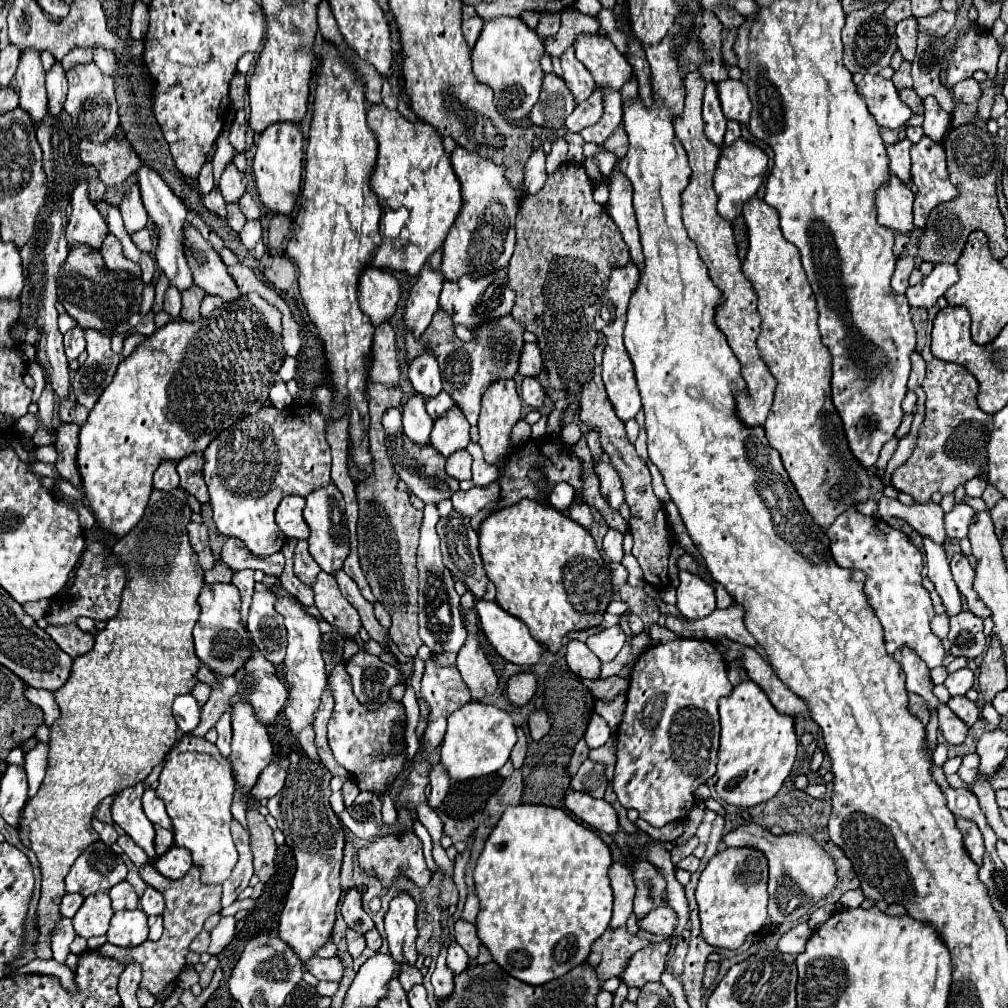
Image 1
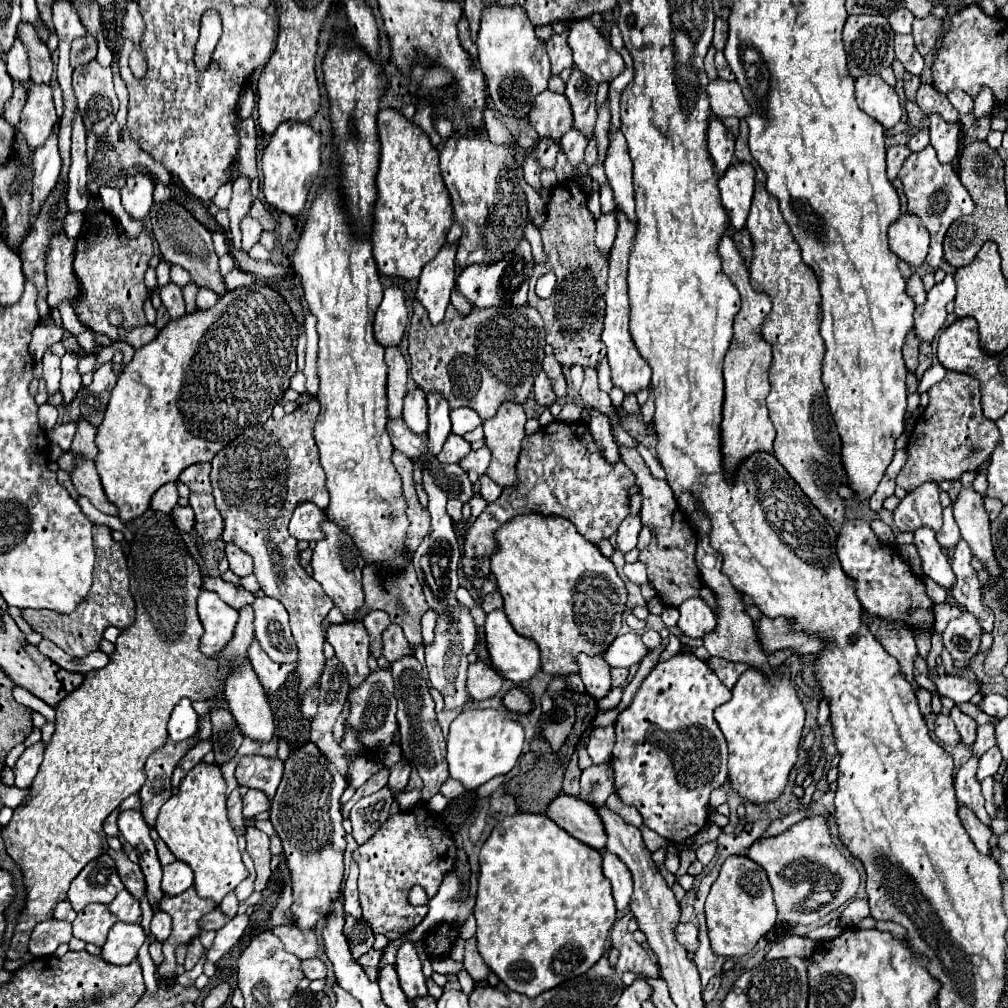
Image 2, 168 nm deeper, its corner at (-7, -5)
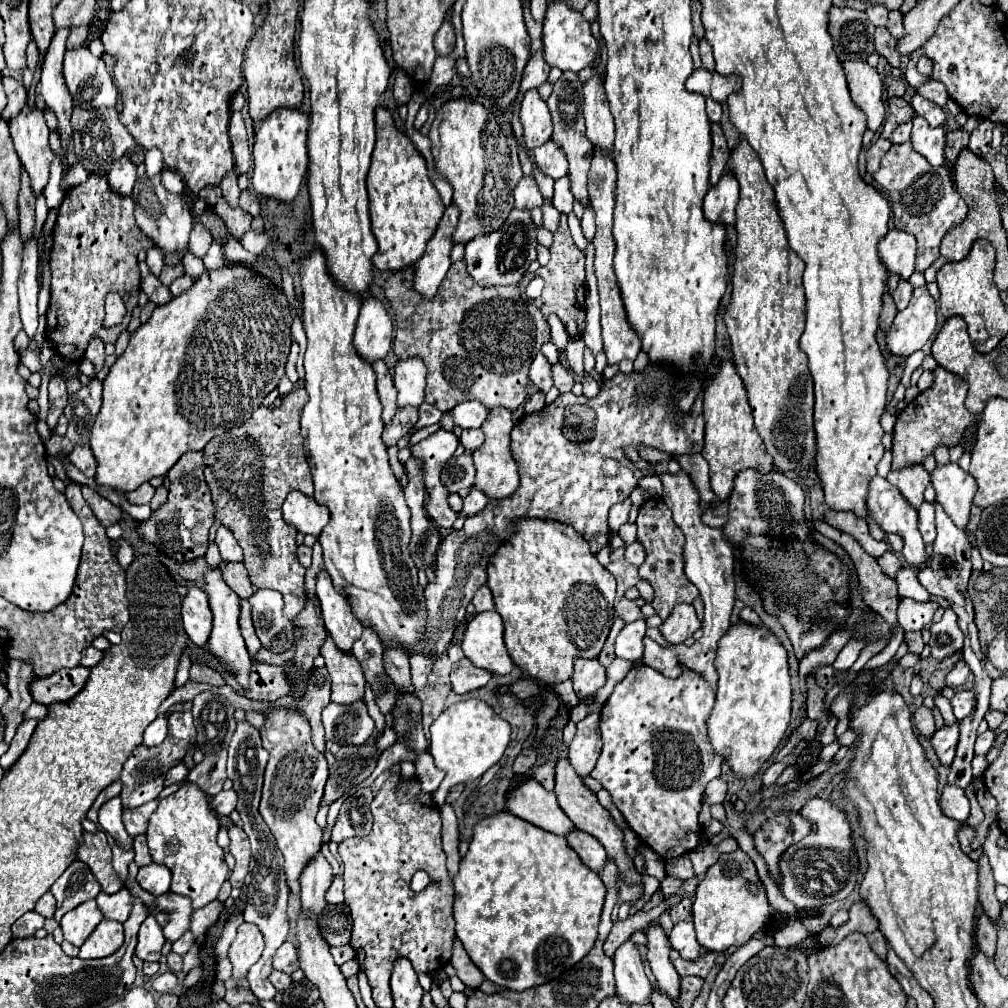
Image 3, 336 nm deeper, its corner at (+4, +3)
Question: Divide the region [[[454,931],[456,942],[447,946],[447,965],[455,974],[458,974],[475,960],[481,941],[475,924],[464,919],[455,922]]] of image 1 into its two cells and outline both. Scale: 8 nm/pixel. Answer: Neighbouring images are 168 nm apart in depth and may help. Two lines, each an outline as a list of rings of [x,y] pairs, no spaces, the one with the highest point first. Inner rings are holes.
[[[459,919],[454,924],[454,931],[456,943],[464,948],[464,951],[466,951],[473,962],[478,955],[481,944],[478,938],[477,927],[469,921]]]
[[[450,943],[448,947],[447,965],[455,974],[461,973],[472,963],[464,948],[458,943]]]

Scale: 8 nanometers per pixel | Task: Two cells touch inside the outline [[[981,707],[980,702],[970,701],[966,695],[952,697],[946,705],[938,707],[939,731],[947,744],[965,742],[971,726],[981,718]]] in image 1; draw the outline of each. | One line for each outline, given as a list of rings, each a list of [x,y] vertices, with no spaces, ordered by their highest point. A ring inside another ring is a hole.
[[[966,695],[952,697],[947,704],[965,726],[973,726],[981,718],[981,703],[970,701]]]
[[[948,704],[938,707],[939,731],[943,735],[947,744],[958,745],[965,742],[971,726],[965,726]]]

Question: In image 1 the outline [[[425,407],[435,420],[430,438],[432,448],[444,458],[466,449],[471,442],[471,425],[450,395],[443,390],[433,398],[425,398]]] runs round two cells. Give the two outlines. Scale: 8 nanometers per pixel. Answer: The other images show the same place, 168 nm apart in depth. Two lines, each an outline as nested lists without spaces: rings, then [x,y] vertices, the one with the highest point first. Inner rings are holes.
[[[444,390],[433,398],[425,398],[426,410],[434,420],[441,418],[442,414],[447,414],[453,406],[455,406],[453,399]]]
[[[453,406],[434,421],[430,444],[444,458],[450,457],[470,444],[470,427],[460,407]]]

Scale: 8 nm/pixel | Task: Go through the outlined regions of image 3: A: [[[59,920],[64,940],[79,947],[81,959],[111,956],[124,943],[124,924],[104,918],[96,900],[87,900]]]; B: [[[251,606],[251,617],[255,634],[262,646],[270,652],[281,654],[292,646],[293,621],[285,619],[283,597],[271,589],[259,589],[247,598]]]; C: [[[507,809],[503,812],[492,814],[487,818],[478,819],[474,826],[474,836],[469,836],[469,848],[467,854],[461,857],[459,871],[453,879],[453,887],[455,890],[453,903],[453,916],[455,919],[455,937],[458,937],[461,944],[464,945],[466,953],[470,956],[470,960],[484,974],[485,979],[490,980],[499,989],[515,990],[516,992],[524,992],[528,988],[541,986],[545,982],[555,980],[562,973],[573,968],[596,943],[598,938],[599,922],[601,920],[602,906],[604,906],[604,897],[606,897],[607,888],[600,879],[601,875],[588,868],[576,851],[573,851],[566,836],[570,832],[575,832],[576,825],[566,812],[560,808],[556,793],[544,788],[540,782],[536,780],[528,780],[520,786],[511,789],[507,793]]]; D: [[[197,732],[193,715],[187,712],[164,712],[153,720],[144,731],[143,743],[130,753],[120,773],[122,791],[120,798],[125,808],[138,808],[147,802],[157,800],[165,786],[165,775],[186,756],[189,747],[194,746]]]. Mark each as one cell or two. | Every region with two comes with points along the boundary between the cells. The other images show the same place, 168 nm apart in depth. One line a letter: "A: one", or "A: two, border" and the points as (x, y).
A: two, border (104, 918), (90, 933), (79, 947)
B: one
C: two, border (506, 810), (543, 829), (564, 837)
D: two, border (170, 714), (165, 738), (158, 745), (150, 746), (143, 744)

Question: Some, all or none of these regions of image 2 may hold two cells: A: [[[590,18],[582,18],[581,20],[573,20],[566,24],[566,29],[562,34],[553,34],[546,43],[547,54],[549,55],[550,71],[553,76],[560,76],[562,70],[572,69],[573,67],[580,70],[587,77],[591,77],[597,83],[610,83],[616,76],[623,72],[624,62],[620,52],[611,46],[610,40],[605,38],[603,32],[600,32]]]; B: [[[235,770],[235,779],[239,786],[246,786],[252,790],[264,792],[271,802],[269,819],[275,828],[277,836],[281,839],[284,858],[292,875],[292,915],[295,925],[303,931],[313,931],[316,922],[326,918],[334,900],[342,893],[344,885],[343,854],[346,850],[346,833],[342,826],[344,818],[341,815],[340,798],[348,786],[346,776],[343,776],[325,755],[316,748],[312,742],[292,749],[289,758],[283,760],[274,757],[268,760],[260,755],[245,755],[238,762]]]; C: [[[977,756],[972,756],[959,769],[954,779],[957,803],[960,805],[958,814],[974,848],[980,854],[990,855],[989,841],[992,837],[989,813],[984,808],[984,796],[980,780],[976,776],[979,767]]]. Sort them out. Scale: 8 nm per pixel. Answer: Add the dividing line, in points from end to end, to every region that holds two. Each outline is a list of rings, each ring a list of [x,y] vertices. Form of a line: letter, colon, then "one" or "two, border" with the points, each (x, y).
A: two, border (570, 23), (566, 43), (571, 50), (571, 59), (574, 66)
B: two, border (284, 763), (281, 779), (270, 801)
C: two, border (960, 805), (968, 807), (989, 826)

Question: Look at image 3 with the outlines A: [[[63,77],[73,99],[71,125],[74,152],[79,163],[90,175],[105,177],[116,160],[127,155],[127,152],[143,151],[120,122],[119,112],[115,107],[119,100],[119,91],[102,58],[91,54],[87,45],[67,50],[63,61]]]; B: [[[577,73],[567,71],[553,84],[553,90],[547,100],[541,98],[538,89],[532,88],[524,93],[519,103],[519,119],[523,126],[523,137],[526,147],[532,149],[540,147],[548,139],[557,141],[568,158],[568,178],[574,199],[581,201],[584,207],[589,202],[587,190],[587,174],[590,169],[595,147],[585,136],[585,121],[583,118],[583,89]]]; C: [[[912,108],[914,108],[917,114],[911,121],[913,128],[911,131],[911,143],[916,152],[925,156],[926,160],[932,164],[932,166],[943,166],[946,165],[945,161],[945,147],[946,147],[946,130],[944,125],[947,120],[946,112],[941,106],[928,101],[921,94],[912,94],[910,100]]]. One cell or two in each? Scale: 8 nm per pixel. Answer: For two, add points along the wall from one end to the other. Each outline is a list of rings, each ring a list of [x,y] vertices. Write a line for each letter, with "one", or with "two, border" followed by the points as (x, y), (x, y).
A: two, border (73, 107), (77, 106), (83, 109), (114, 107)
B: two, border (546, 100), (552, 121), (551, 138)
C: two, border (917, 116), (920, 115), (931, 126), (941, 125), (943, 127)

